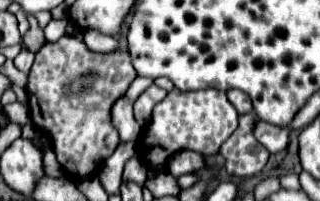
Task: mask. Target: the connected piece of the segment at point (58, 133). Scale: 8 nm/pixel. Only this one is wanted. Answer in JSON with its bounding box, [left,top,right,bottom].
[27,33,137,181]

